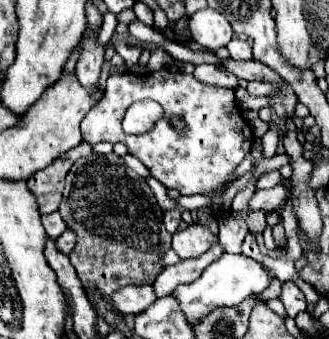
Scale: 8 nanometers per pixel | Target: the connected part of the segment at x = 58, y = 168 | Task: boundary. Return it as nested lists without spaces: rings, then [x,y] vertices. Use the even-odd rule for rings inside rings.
[[[81,142],[79,146],[71,148],[71,152],[65,152],[59,160],[55,160],[55,164],[49,164],[47,168],[35,172],[35,176],[27,180],[27,186],[37,198],[41,214],[51,214],[59,208],[63,186],[65,186],[65,176],[69,168],[73,166],[75,160],[89,156],[91,152],[93,152],[93,146],[87,142]]]

